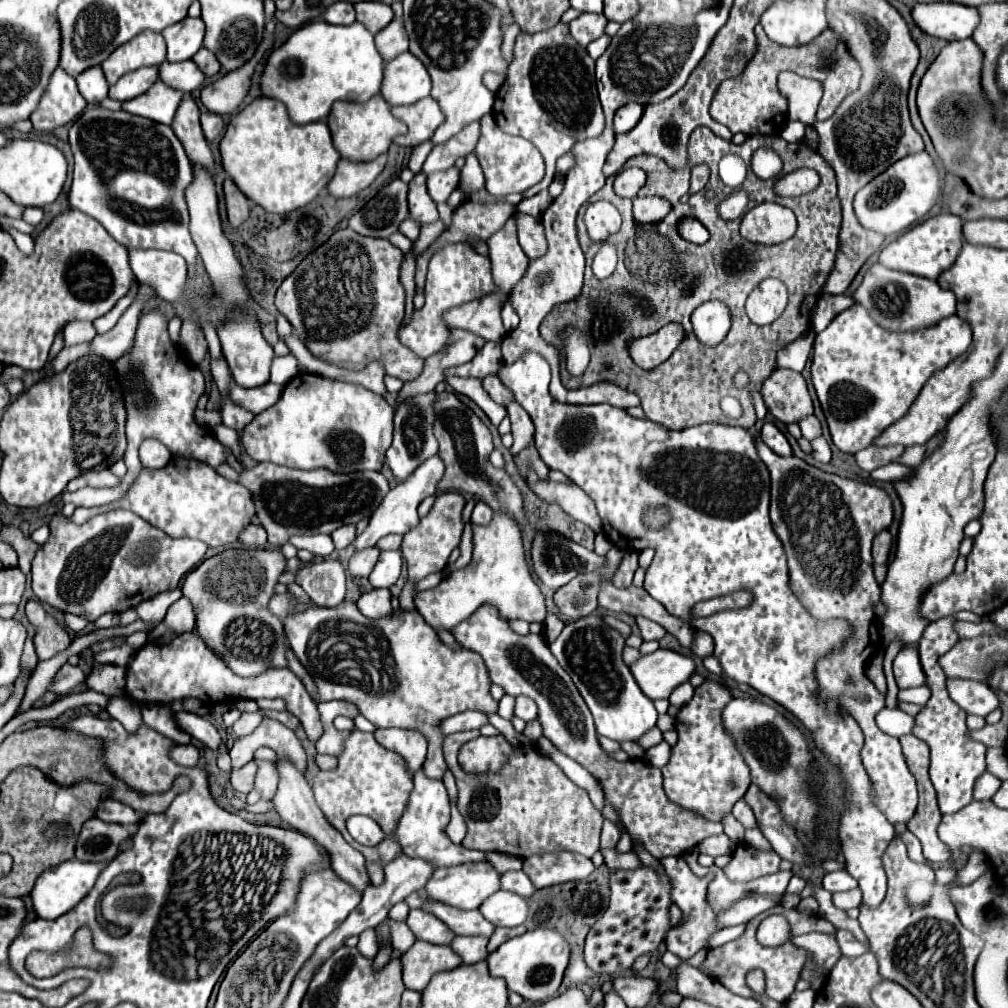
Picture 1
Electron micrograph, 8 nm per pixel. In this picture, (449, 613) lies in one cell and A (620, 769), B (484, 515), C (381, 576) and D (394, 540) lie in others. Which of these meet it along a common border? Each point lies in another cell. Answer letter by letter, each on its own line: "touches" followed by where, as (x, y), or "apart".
A: touches (477, 610)
B: touches (485, 524)
C: apart
D: apart

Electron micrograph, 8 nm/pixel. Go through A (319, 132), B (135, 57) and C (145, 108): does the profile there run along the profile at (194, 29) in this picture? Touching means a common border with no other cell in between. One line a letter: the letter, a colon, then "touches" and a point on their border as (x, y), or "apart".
A: apart
B: touches (166, 45)
C: apart

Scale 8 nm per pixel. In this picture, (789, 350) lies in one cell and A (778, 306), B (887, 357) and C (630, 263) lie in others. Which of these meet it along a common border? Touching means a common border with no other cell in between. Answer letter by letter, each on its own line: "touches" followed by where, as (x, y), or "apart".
A: apart
B: touches (812, 343)
C: touches (785, 345)

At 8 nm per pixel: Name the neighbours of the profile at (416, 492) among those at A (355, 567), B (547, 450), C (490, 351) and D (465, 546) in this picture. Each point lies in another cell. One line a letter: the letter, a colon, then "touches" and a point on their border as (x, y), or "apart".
A: touches (363, 548)
B: apart
C: apart
D: apart

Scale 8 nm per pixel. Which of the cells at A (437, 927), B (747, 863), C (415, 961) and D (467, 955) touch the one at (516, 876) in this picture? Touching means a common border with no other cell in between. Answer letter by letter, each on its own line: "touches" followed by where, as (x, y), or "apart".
A: apart
B: apart
C: apart
D: apart

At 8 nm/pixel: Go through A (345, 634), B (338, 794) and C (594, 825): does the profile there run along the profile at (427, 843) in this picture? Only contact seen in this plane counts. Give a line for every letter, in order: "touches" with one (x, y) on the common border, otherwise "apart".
A: touches (429, 776)
B: touches (400, 815)
C: touches (472, 848)

